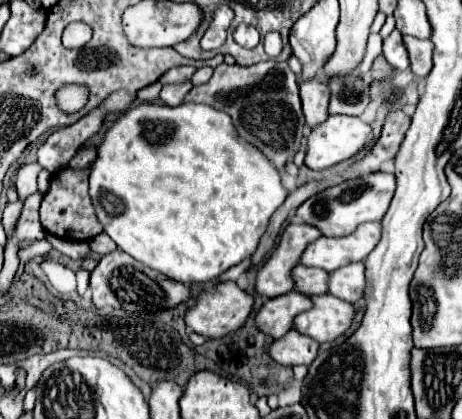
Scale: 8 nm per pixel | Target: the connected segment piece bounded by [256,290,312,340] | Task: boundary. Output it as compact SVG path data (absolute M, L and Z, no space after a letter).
M292 290L288 294L282 294L280 298L270 298L258 312L256 316L256 326L272 336L272 338L280 338L284 336L292 324L294 324L294 318L304 312L304 310L310 310L312 308L312 300L298 292L298 290Z

